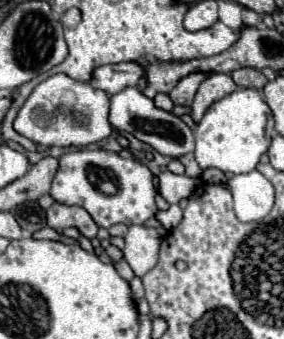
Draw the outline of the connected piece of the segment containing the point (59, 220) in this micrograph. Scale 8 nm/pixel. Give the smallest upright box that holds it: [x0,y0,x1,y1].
[46,203,98,239]

